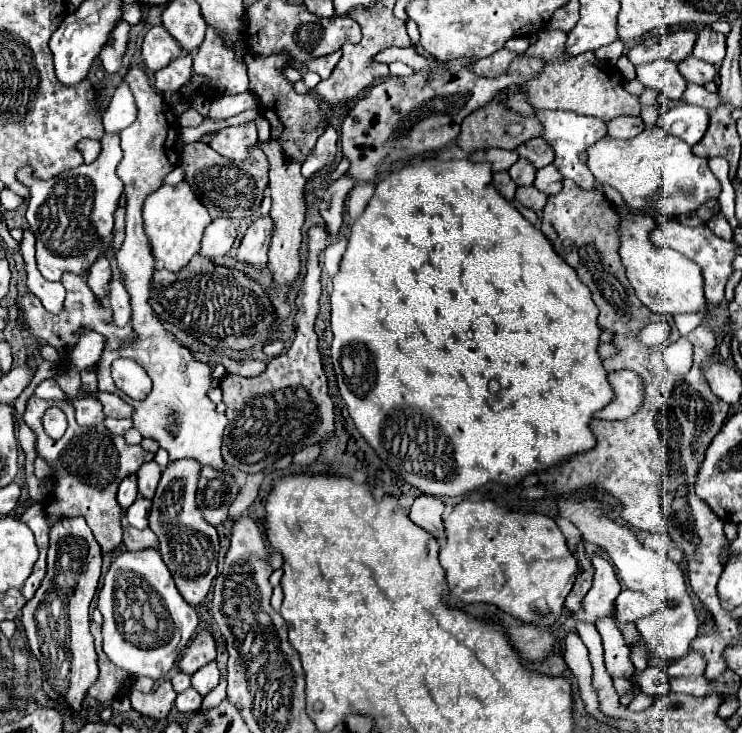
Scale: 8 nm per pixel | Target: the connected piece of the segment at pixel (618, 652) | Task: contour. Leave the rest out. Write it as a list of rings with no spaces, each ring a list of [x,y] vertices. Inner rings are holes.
[[[598,619],[596,629],[602,635],[606,671],[612,677],[630,679],[630,675],[634,673],[634,665],[630,661],[630,649],[628,649],[626,639],[622,639],[620,629],[616,627],[614,619]]]

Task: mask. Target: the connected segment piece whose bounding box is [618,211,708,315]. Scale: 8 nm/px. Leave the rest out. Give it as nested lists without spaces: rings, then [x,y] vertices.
[[[618,211],[620,215],[620,257],[622,257],[622,265],[626,269],[626,279],[630,281],[636,297],[654,313],[670,313],[670,315],[676,315],[676,313],[702,313],[706,315],[708,313],[708,307],[706,307],[706,297],[704,297],[704,281],[702,281],[702,269],[698,269],[698,265],[694,265],[694,261],[690,261],[688,257],[684,257],[682,253],[674,251],[674,249],[658,249],[650,243],[648,235],[650,231],[656,227],[656,221],[650,217],[650,215],[640,215],[640,213],[628,213],[624,215],[622,211]]]

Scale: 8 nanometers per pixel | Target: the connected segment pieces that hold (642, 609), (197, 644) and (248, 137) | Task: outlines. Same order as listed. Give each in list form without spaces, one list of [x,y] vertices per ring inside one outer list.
[[[624,589],[616,599],[616,615],[614,619],[618,623],[636,623],[638,619],[650,615],[654,611],[654,605],[644,597],[644,593]]]
[[[200,631],[190,645],[184,649],[178,667],[180,671],[194,675],[200,667],[204,667],[206,663],[210,663],[212,659],[216,659],[216,641],[214,635],[210,631]]]
[[[242,123],[236,127],[222,129],[220,135],[216,135],[210,141],[210,147],[232,161],[246,161],[248,149],[254,147],[256,141],[258,141],[256,125],[254,123]]]

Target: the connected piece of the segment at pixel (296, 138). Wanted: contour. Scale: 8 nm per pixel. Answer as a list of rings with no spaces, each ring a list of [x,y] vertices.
[[[246,55],[248,65],[248,79],[250,79],[250,91],[256,93],[260,99],[260,111],[270,121],[274,129],[274,137],[280,139],[282,149],[288,157],[296,161],[304,161],[308,153],[312,151],[316,139],[322,135],[322,131],[328,125],[328,111],[324,111],[316,97],[312,95],[298,95],[292,89],[292,83],[278,71],[278,67],[286,65],[286,55]]]

